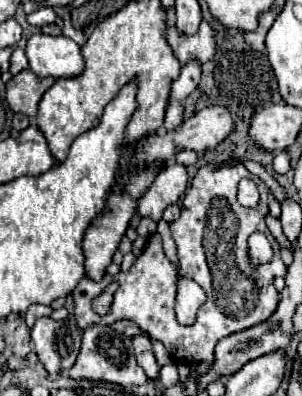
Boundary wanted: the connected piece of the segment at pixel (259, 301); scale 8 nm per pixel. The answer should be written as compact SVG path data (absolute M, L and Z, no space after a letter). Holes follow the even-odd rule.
M242 163L236 167L218 167L218 165L202 167L192 179L192 185L182 199L180 219L170 223L172 237L178 245L182 277L194 279L206 291L206 297L208 297L206 303L198 309L196 323L192 327L182 327L176 321L176 315L174 315L176 267L166 259L162 249L162 239L158 233L154 233L148 239L146 249L140 253L140 257L134 261L128 273L118 273L116 277L104 275L100 283L94 283L88 277L84 277L76 285L72 295L74 295L74 317L78 327L86 329L94 323L110 325L122 319L130 319L150 337L158 339L168 349L174 361L212 363L214 345L222 337L250 329L266 321L276 311L278 291L274 287L274 279L286 275L286 265L280 259L280 245L270 235L264 223L266 211L268 211L266 185L256 175L252 175ZM242 177L252 179L260 191L260 201L256 207L242 207L236 199L238 181ZM256 231L264 233L274 249L274 257L266 265L254 265L248 253L248 237ZM112 281L116 281L120 287L114 293L108 313L98 315L92 307L92 301Z

